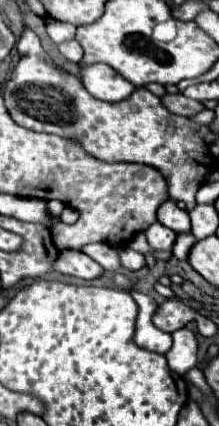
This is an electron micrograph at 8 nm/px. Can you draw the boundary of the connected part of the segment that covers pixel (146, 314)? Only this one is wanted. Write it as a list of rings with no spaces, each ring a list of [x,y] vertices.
[[[132,290],[130,294],[132,294],[132,298],[136,300],[136,304],[140,308],[138,310],[138,320],[136,320],[136,334],[134,334],[136,344],[140,348],[150,350],[150,352],[166,354],[170,350],[170,346],[172,346],[172,338],[170,338],[170,334],[158,330],[154,326],[154,322],[152,322],[152,316],[154,316],[158,304],[150,296],[140,294],[136,290]]]

